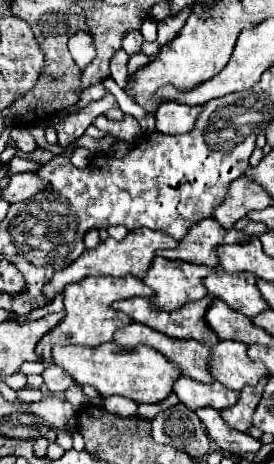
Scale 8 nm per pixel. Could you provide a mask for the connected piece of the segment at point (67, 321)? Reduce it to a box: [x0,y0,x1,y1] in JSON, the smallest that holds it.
[22,276,152,376]

